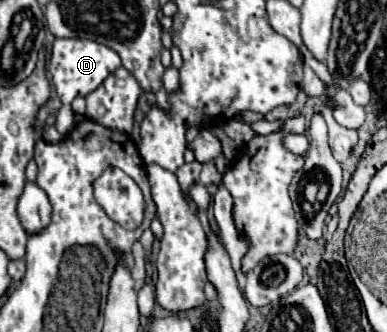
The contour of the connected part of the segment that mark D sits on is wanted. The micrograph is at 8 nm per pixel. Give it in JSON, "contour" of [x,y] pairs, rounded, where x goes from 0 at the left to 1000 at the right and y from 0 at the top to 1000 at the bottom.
{"contour":[[[147,114],[132,151],[132,181],[127,181],[127,217],[132,241],[142,253],[142,271],[163,307],[163,325],[147,337],[147,373],[142,386],[158,404],[173,404],[178,386],[189,386],[189,343],[183,343],[183,307],[194,289],[225,289],[240,277],[292,211],[313,199],[307,163],[297,151],[225,120],[225,114]]]}

